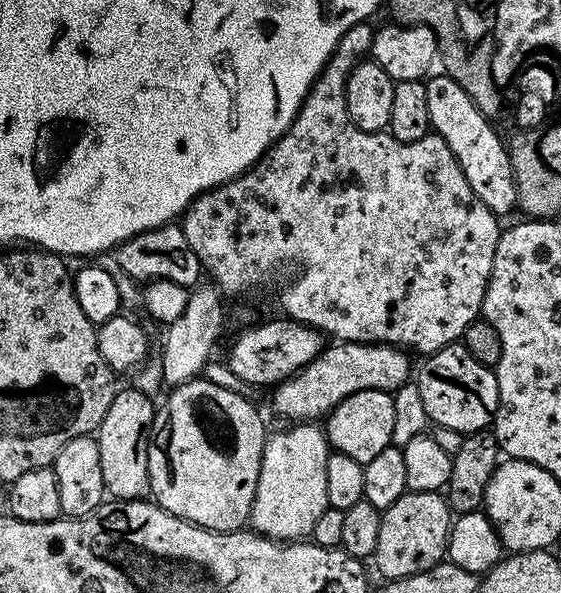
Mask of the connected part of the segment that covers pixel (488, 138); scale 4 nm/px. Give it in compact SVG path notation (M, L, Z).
M438 72L438 75L436 74L426 82L431 131L450 145L452 152L456 156L456 160L460 164L460 168L464 172L464 176L468 180L468 184L472 184L472 192L476 192L479 200L493 214L505 216L505 214L515 213L518 197L516 196L516 180L512 172L510 151L507 143L503 139L502 142L498 139L497 132L490 127L493 126L491 119L485 118L478 111L476 104L472 104L472 96L468 96L468 92L464 92L464 88L460 88L460 84L456 84L456 80L449 78L445 72Z

